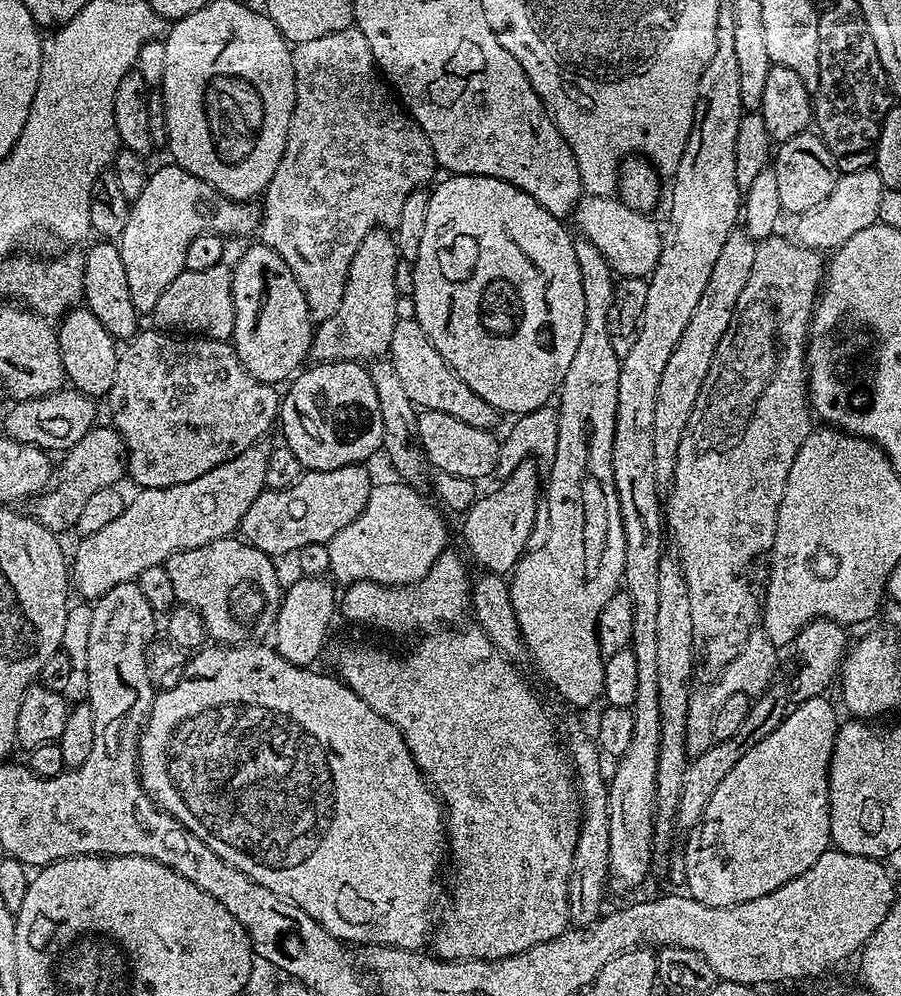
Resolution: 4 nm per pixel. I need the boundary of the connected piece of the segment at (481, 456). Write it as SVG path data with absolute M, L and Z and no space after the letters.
M427 410L417 415L416 421L418 422L418 438L424 448L424 456L436 472L458 474L458 478L480 482L483 481L483 476L497 471L501 441L495 440L489 429L466 426L466 422L458 422L458 418L450 418L450 414Z

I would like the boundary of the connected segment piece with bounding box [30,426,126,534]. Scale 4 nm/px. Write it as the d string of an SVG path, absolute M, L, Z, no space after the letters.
M93 426L91 430L63 457L64 465L59 465L54 476L54 483L31 501L30 515L33 520L40 521L42 526L51 532L63 534L67 528L76 528L78 518L82 518L82 510L86 501L94 494L111 489L126 476L126 449L124 439L115 427L100 428Z

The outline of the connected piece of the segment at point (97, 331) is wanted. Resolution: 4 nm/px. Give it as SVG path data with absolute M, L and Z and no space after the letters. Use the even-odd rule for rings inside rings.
M77 306L59 321L60 353L67 383L93 398L107 397L114 386L118 344L86 306ZM61 323L61 324L60 324Z

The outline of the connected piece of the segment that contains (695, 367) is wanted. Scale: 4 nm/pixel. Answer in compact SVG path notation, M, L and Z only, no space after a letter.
M743 230L734 231L730 238L726 238L718 259L714 261L710 282L706 282L706 290L702 290L702 298L698 298L698 306L694 306L694 314L690 314L690 322L686 330L682 330L682 338L678 338L678 346L674 346L674 354L670 354L670 362L666 362L666 370L662 370L658 398L654 398L654 474L657 485L671 485L674 478L678 446L682 443L686 422L690 422L690 410L694 410L694 402L698 402L698 390L702 390L702 382L706 382L706 374L710 374L710 362L714 362L718 342L722 342L734 318L738 298L742 298L746 282L750 282L757 247L757 241Z

